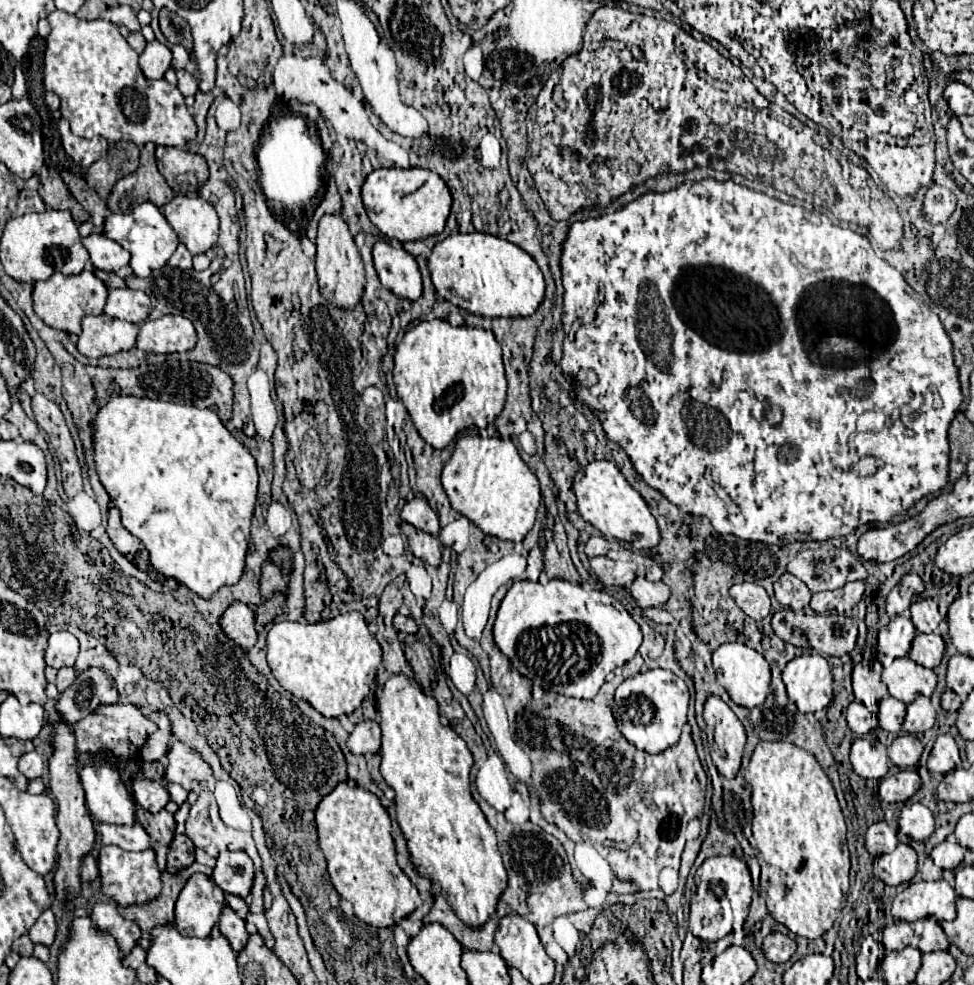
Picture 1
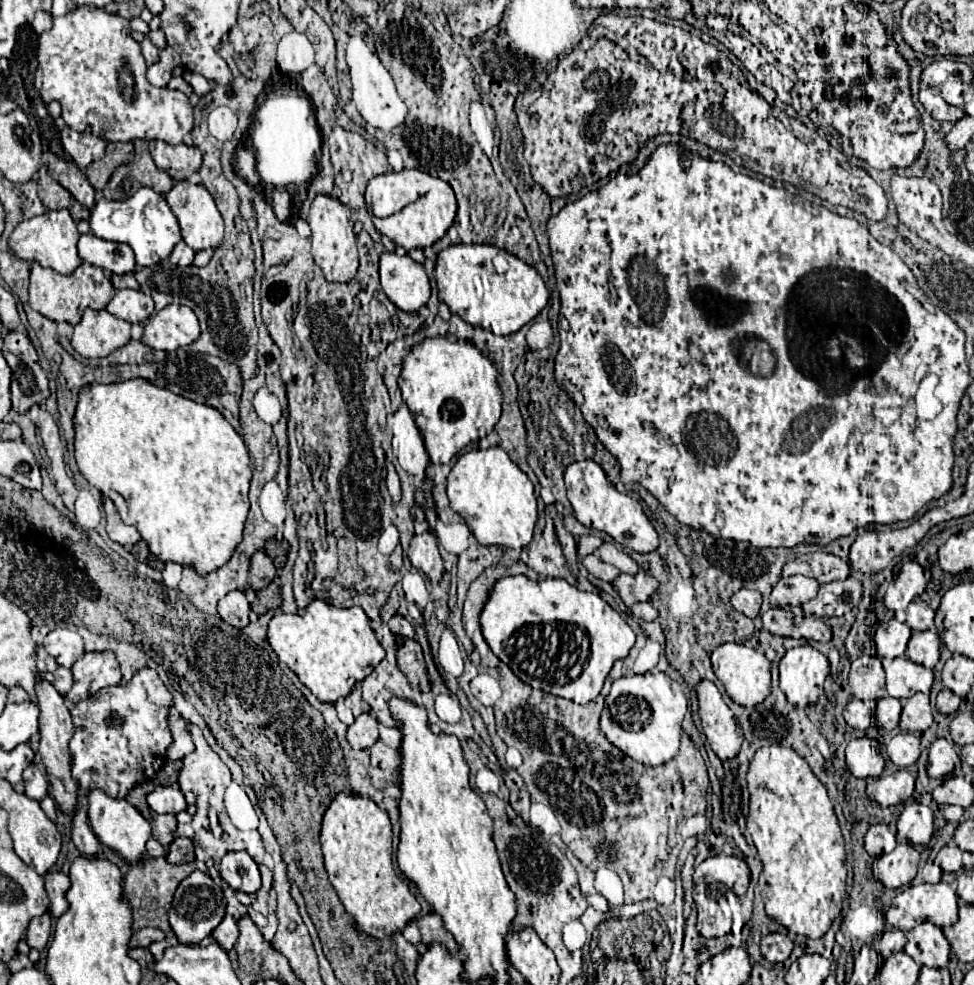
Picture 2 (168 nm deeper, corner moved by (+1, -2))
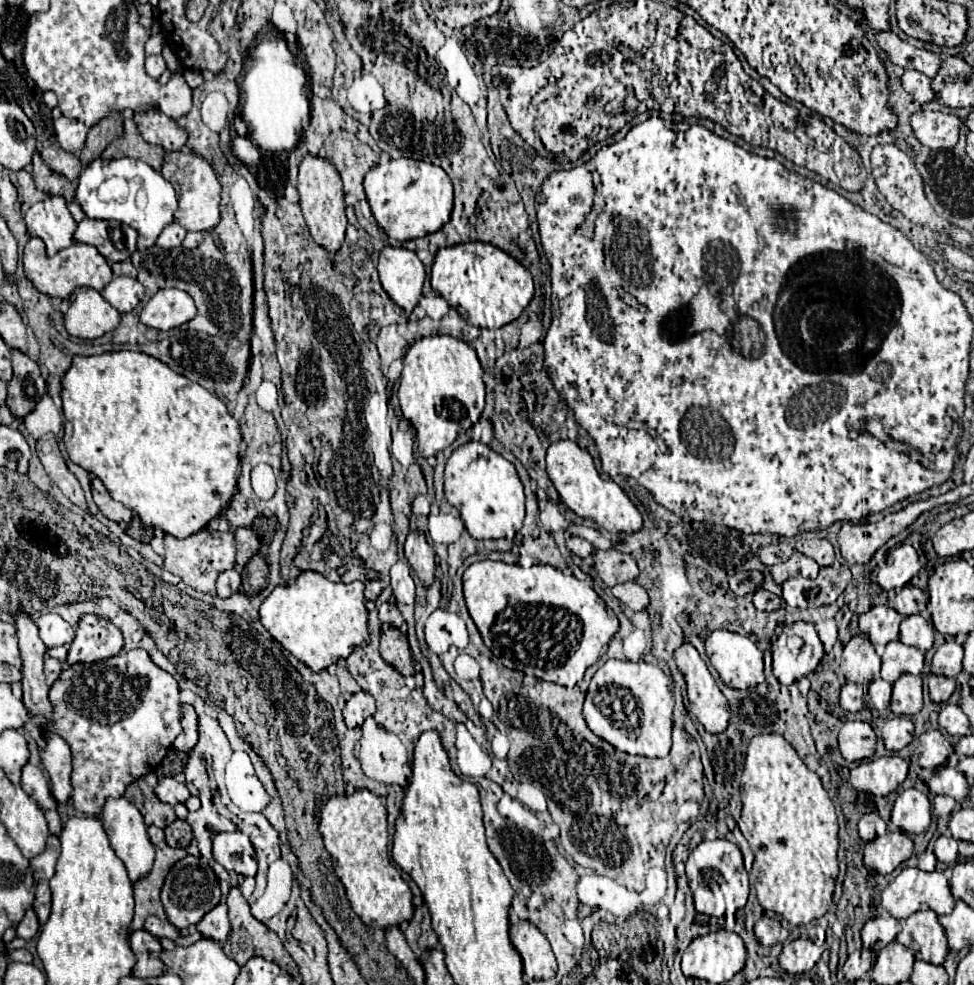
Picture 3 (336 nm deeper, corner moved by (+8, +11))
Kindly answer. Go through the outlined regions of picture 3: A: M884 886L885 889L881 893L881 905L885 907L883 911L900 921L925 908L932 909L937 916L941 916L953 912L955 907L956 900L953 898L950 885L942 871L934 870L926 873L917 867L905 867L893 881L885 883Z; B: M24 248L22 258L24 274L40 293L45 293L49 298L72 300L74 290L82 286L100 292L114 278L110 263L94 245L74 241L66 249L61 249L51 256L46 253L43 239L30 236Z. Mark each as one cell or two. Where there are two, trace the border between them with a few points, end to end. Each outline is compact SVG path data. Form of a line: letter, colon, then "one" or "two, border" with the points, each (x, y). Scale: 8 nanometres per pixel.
A: one
B: one

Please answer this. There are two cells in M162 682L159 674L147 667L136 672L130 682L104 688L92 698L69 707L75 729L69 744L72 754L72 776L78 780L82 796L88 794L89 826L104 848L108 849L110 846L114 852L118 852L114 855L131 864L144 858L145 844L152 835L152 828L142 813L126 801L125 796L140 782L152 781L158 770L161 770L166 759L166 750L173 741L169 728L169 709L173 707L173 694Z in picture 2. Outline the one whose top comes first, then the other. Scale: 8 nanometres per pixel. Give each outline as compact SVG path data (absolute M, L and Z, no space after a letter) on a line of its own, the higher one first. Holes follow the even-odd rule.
M150 667L136 672L130 682L109 686L92 698L69 707L74 736L70 739L72 776L78 780L82 796L93 788L104 790L113 798L125 798L133 786L154 778L172 744L169 709L173 694L159 674Z
M93 788L90 790L88 797L87 816L89 826L98 840L108 849L108 846L114 850L114 855L123 858L128 863L138 863L144 858L145 844L152 835L150 823L144 819L142 813L139 812L125 798L113 798L106 794L104 790Z

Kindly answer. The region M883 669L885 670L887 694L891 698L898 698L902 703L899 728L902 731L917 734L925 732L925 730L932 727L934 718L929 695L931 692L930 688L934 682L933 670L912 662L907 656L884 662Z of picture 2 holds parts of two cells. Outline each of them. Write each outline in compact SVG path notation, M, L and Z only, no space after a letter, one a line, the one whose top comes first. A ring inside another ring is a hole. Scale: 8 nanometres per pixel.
M905 657L884 662L885 686L887 694L898 700L908 700L917 692L930 695L934 682L932 669L916 664Z
M917 692L908 700L901 701L902 713L899 728L905 732L922 733L932 727L934 718L929 695Z

